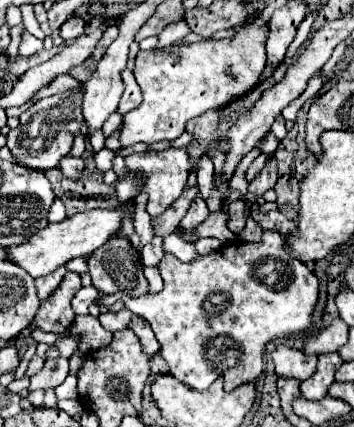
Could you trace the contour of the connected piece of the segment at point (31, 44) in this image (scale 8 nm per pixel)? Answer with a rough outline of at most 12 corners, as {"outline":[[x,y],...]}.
{"outline":[[30,32],[22,34],[20,56],[32,56],[44,48]]}

